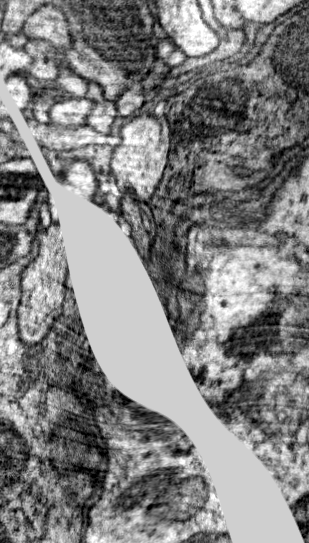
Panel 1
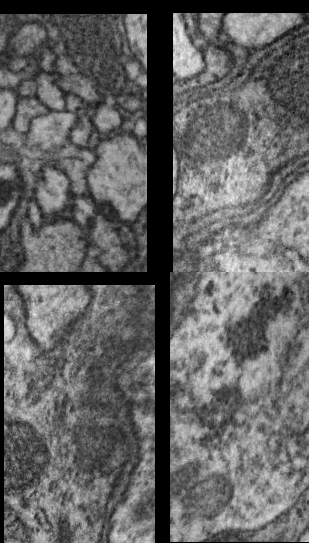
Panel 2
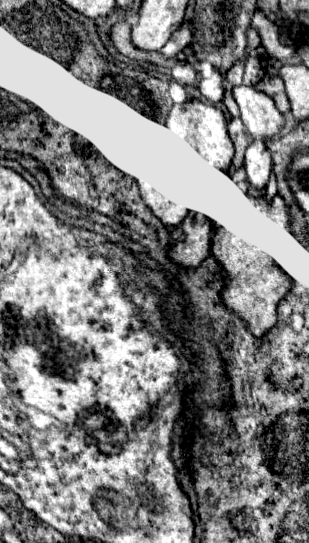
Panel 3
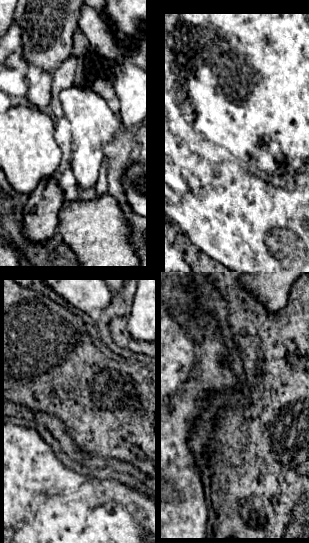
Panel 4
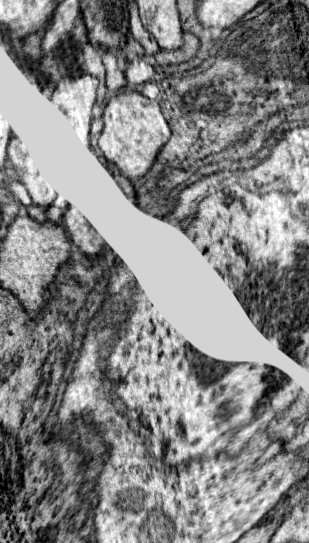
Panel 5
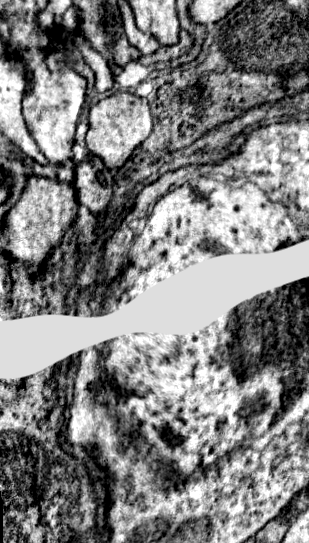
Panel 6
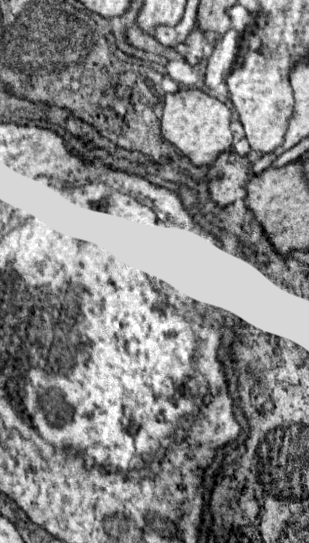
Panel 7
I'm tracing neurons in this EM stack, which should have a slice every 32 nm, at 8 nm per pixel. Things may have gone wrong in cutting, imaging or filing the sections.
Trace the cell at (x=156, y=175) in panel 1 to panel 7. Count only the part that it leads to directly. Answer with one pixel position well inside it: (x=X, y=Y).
(x=195, y=123)

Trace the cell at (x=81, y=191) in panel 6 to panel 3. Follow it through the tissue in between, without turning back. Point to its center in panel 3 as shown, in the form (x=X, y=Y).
(x=189, y=242)

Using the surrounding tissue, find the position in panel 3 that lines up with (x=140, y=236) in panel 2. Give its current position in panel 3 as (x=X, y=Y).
(x=159, y=243)

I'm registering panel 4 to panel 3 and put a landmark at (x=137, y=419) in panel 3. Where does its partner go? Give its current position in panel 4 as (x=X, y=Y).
(x=306, y=154)

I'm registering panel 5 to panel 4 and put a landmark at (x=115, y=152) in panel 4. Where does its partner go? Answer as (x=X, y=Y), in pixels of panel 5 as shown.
(x=12, y=182)

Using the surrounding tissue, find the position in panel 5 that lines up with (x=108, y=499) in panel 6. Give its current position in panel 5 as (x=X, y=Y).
(x=92, y=471)

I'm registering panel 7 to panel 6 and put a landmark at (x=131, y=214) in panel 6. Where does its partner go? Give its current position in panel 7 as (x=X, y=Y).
(x=182, y=217)

